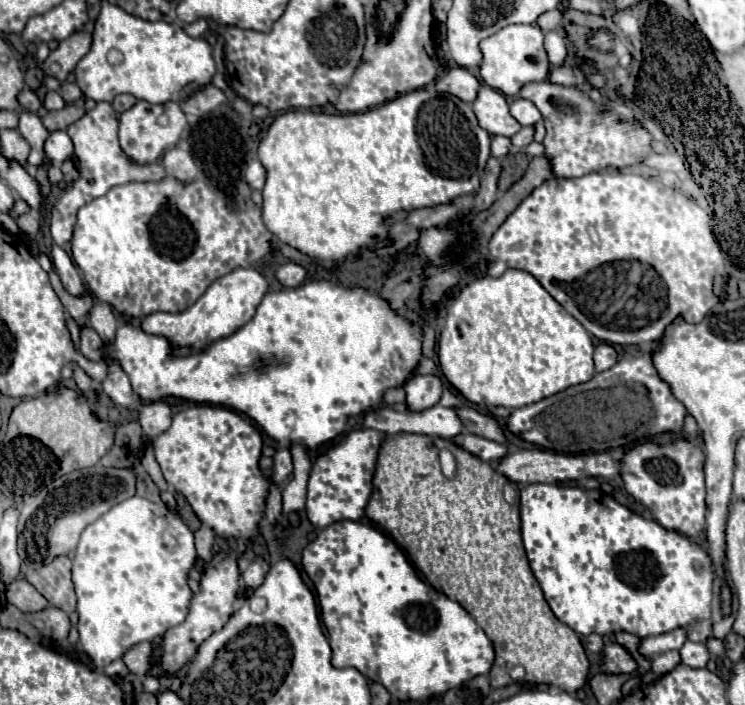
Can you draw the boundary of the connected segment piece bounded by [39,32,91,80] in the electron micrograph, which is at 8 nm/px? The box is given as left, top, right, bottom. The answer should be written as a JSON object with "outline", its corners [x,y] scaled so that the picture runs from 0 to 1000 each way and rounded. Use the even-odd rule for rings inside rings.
{"outline":[[[101,45],[90,57],[85,57],[60,88],[52,91],[52,96],[60,102],[60,108],[74,108],[77,113],[87,113],[93,102],[98,102],[101,91],[119,74],[122,68],[122,48],[117,45]]]}

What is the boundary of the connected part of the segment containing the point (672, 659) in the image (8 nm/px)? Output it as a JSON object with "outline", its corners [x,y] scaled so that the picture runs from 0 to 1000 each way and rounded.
{"outline":[[[903,922],[883,929],[875,936],[874,945],[878,955],[887,957],[901,952],[913,939],[911,925]]]}

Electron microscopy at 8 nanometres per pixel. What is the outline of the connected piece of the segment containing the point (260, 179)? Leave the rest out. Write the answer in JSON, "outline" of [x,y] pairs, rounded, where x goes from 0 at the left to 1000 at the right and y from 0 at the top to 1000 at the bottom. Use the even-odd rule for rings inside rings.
{"outline":[[[337,230],[329,241],[329,255],[337,264],[337,270],[350,270],[356,261],[356,244],[348,230]]]}

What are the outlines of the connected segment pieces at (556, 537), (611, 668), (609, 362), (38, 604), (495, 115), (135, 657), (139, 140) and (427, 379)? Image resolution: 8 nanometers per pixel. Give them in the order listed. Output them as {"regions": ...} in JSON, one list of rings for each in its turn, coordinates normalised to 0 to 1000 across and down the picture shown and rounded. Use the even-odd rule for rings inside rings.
{"regions":[[[[729,684],[707,687],[707,689],[699,692],[697,723],[699,723],[699,755],[702,755],[702,772],[705,772],[705,780],[707,780],[707,791],[713,797],[713,809],[715,809],[721,826],[729,834],[732,851],[737,854],[742,871],[753,882],[758,882],[766,894],[772,894],[774,899],[791,902],[791,899],[799,896],[804,902],[812,902],[812,899],[844,896],[850,902],[863,905],[863,902],[879,902],[879,899],[901,896],[906,891],[930,885],[941,877],[954,877],[957,848],[960,848],[960,840],[957,840],[957,834],[960,834],[957,831],[960,828],[960,803],[957,803],[957,794],[954,794],[952,783],[944,780],[928,763],[922,763],[911,755],[895,752],[879,738],[866,738],[863,732],[858,732],[858,729],[847,726],[844,721],[834,718],[828,709],[823,709],[817,701],[812,701],[807,695],[791,695],[791,692],[783,692],[783,689],[753,689],[753,687],[729,687]]],[[[820,911],[809,919],[809,936],[807,936],[809,953],[834,956],[834,953],[850,953],[852,948],[855,948],[852,936],[828,911]]],[[[807,485],[807,488],[799,494],[796,511],[799,511],[799,525],[807,528],[807,525],[820,522],[820,519],[828,513],[828,499],[826,499],[826,494],[823,494],[820,488]]],[[[26,820],[9,831],[9,851],[23,860],[28,868],[52,868],[63,862],[60,845],[36,823]]],[[[654,119],[643,125],[643,136],[635,145],[635,156],[643,170],[643,179],[651,182],[659,193],[667,193],[667,190],[689,193],[699,182],[699,176],[683,162],[678,136]]],[[[187,911],[165,928],[165,939],[173,948],[173,953],[184,959],[195,959],[195,953],[200,950],[200,930],[203,930],[203,913]]],[[[187,142],[181,150],[176,150],[173,156],[168,156],[160,165],[160,204],[165,218],[179,227],[181,233],[200,233],[200,230],[211,230],[219,216],[230,207],[238,204],[243,187],[251,179],[251,167],[246,162],[246,156],[235,148],[235,145],[221,145],[221,148],[203,148],[195,142]],[[216,162],[224,162],[227,176],[224,179],[213,179],[211,167]]],[[[552,533],[546,539],[546,579],[552,584],[565,584],[584,576],[592,565],[595,545],[589,533]]]]}

